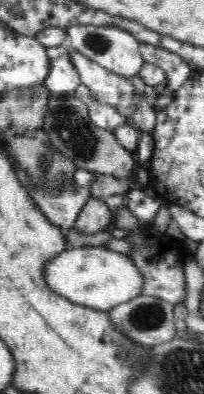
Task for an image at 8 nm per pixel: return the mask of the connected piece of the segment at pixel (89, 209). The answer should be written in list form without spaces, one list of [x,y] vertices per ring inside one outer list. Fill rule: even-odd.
[[[89,199],[80,213],[74,228],[84,235],[95,234],[106,229],[112,229],[114,225],[113,211],[100,199]]]

